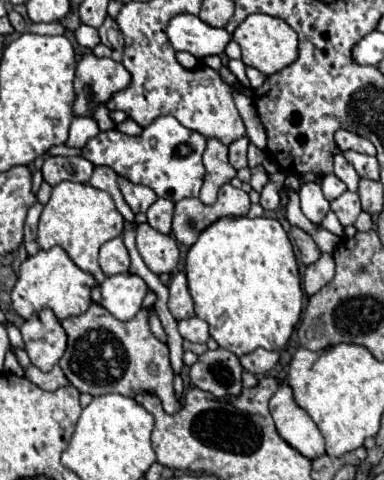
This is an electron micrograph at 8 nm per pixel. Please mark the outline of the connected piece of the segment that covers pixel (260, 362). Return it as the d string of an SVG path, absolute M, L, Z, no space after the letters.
M256 349L248 355L242 355L240 363L246 371L250 371L254 375L264 375L264 373L272 371L274 365L278 363L278 353L276 351L266 351L266 349Z

